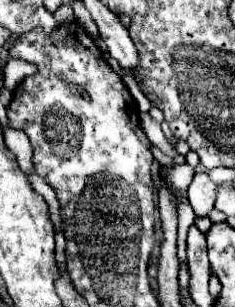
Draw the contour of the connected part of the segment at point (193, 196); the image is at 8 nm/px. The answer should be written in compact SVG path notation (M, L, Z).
M196 173L188 187L188 201L194 209L196 219L208 217L208 213L214 209L216 195L218 195L218 185L206 173Z

